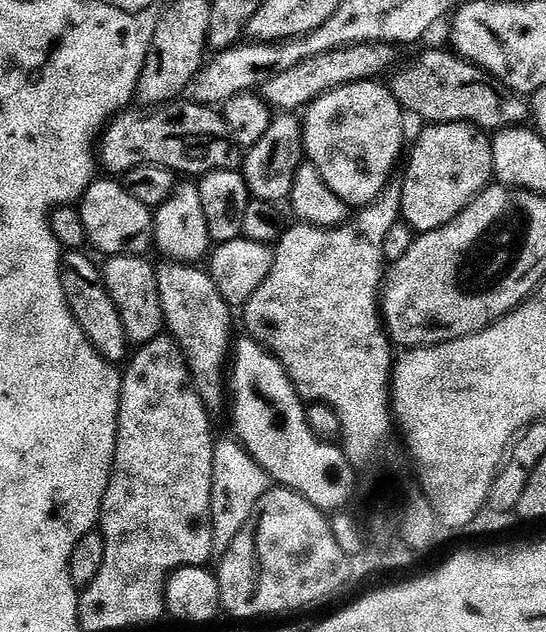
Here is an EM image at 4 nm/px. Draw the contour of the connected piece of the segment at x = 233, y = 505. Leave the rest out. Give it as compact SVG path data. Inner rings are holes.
M234 438L229 440L217 439L212 445L212 547L217 553L223 554L238 538L238 534L246 525L253 523L260 507L260 500L268 493L270 477L262 466L242 444Z

